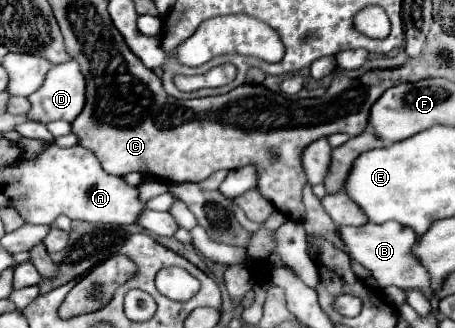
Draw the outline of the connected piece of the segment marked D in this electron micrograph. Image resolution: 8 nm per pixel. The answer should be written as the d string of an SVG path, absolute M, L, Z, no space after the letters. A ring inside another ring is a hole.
M75 60L63 66L53 66L43 86L29 96L31 110L27 118L33 122L49 124L53 120L73 122L85 104L85 78Z

